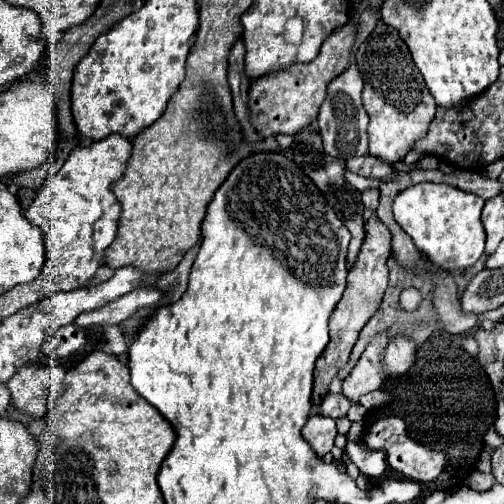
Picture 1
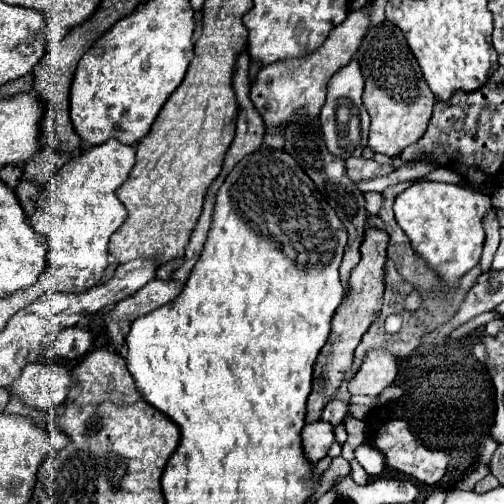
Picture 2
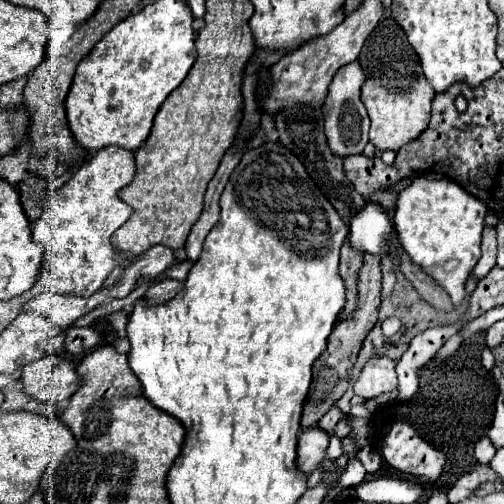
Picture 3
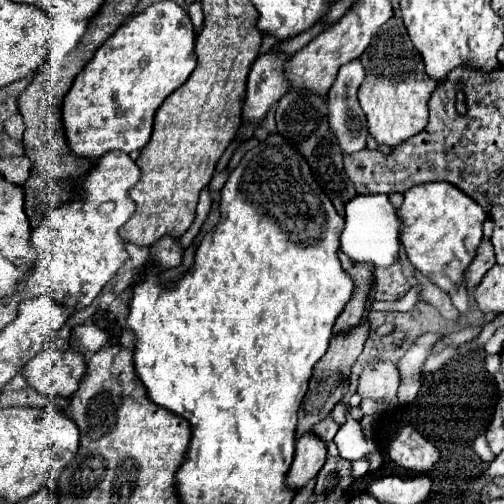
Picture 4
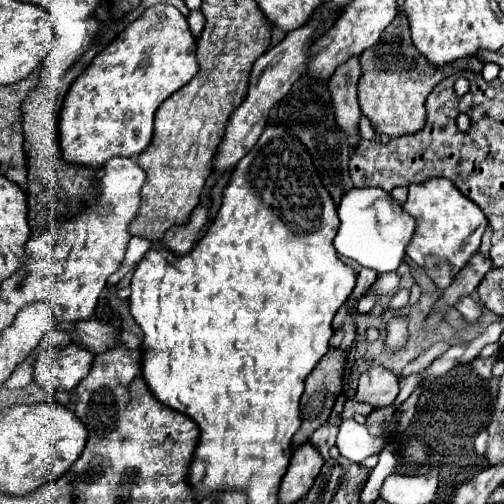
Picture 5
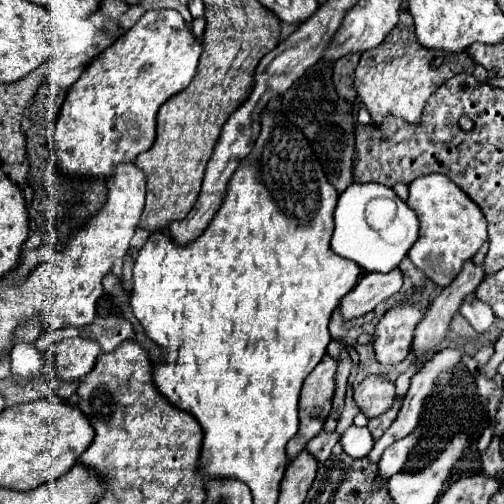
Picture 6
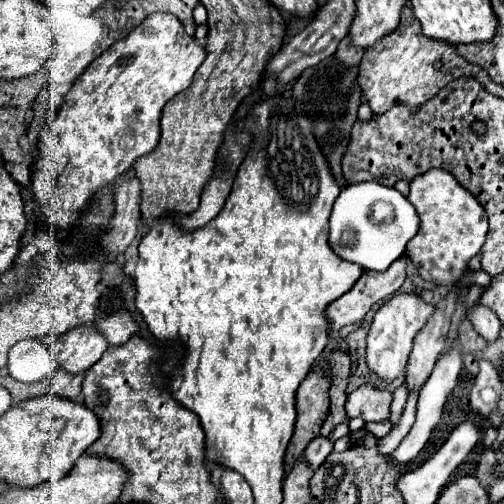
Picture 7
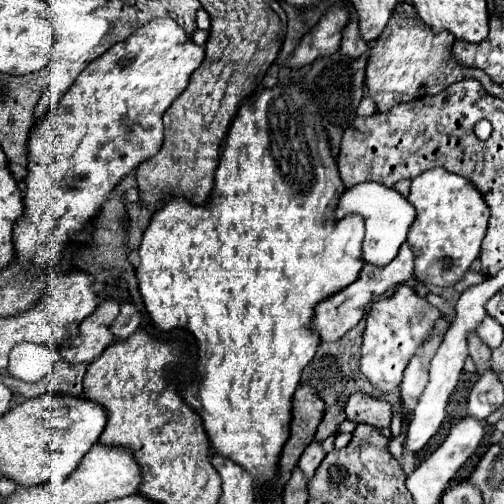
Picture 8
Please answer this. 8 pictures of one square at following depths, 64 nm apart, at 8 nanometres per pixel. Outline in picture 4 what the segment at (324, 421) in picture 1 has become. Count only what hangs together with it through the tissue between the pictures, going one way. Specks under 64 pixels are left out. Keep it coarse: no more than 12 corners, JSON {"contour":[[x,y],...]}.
{"contour":[[312,432],[296,440],[286,482],[300,490],[326,462],[326,444]]}

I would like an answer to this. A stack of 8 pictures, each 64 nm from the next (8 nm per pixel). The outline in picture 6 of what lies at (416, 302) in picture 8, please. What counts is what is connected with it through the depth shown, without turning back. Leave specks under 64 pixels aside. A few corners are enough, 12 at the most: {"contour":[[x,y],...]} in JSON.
{"contour":[[398,304],[374,332],[380,364],[406,358],[414,328],[426,310]]}

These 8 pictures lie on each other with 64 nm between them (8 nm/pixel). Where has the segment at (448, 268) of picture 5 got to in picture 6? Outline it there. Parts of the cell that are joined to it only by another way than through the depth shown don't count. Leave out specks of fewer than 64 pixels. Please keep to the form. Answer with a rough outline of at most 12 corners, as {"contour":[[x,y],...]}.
{"contour":[[448,176],[410,184],[410,260],[446,288],[486,240],[486,218]]}

